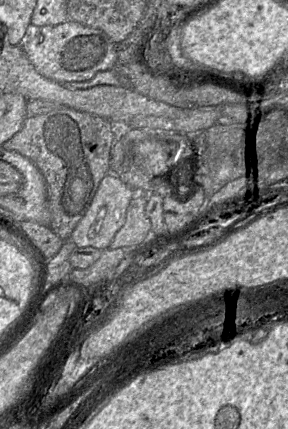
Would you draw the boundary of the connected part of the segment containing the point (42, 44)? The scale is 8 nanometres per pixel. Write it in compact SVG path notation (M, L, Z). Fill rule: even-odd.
M72 20L43 27L30 23L20 46L41 75L59 83L90 80L99 71L111 70L117 62L116 44L105 32Z

